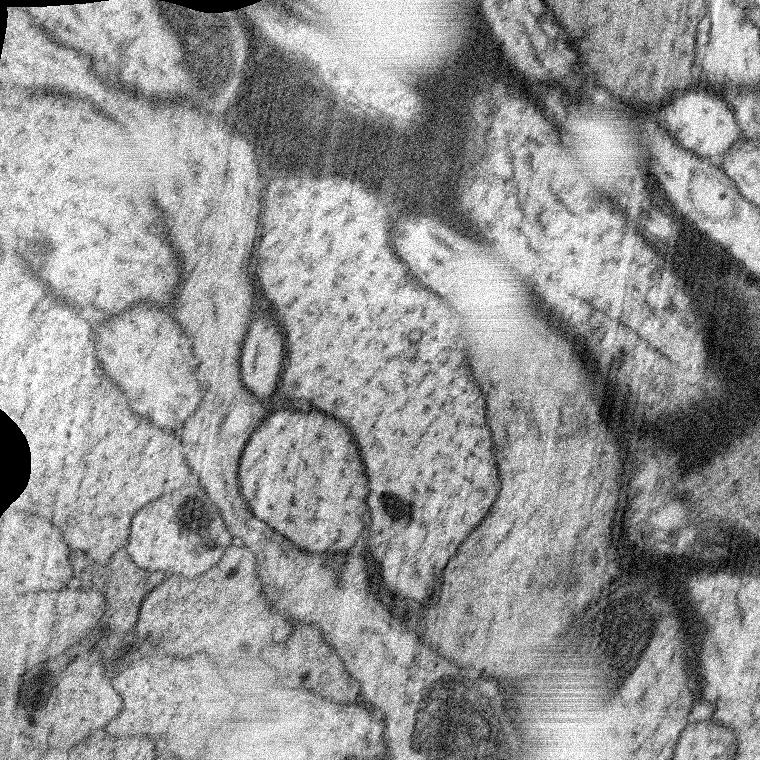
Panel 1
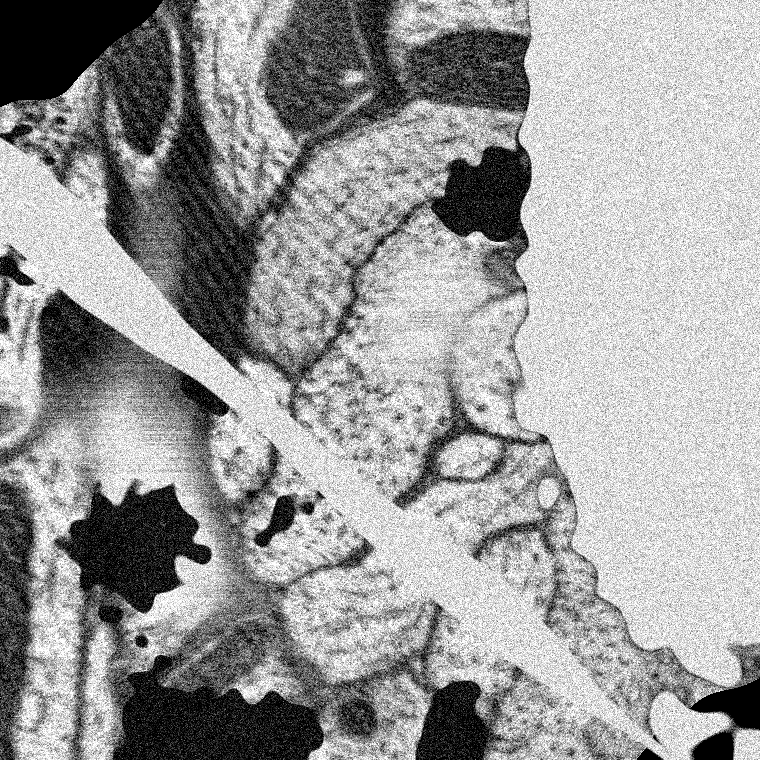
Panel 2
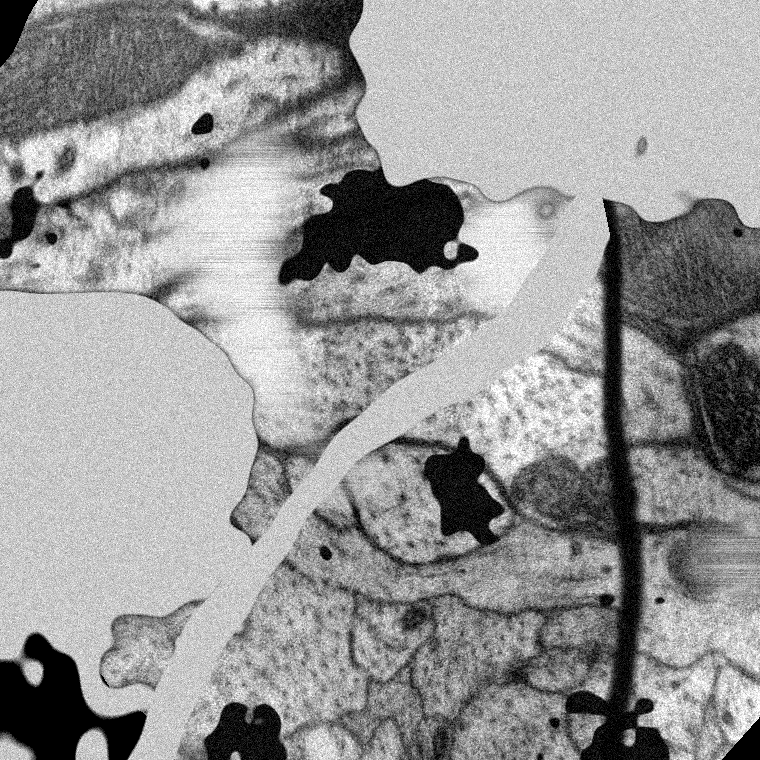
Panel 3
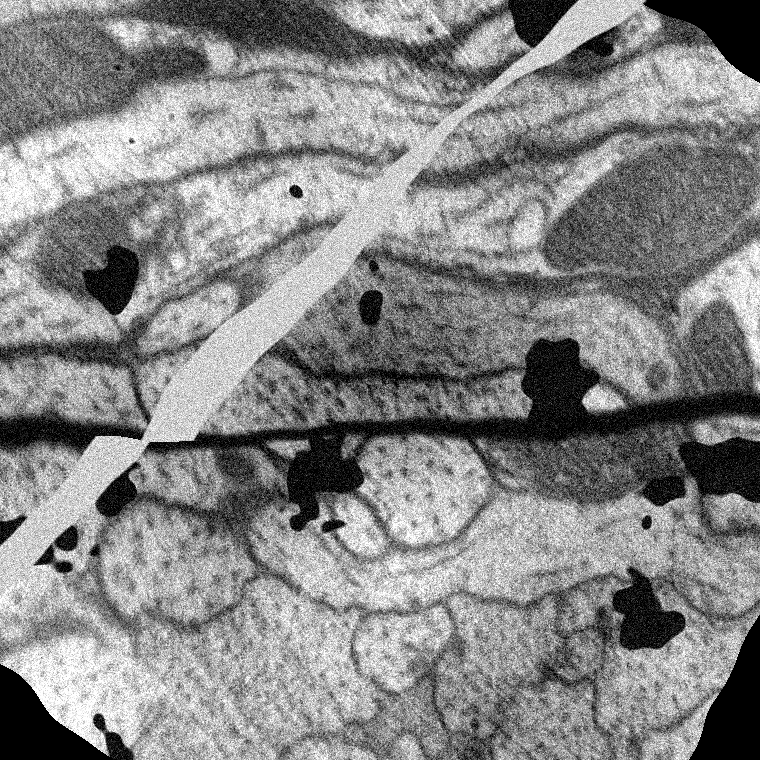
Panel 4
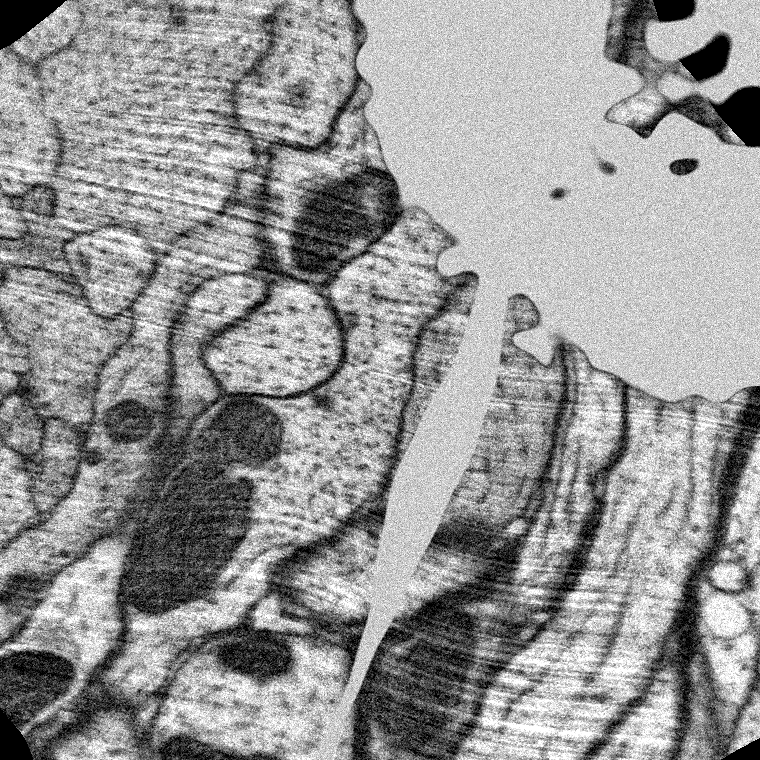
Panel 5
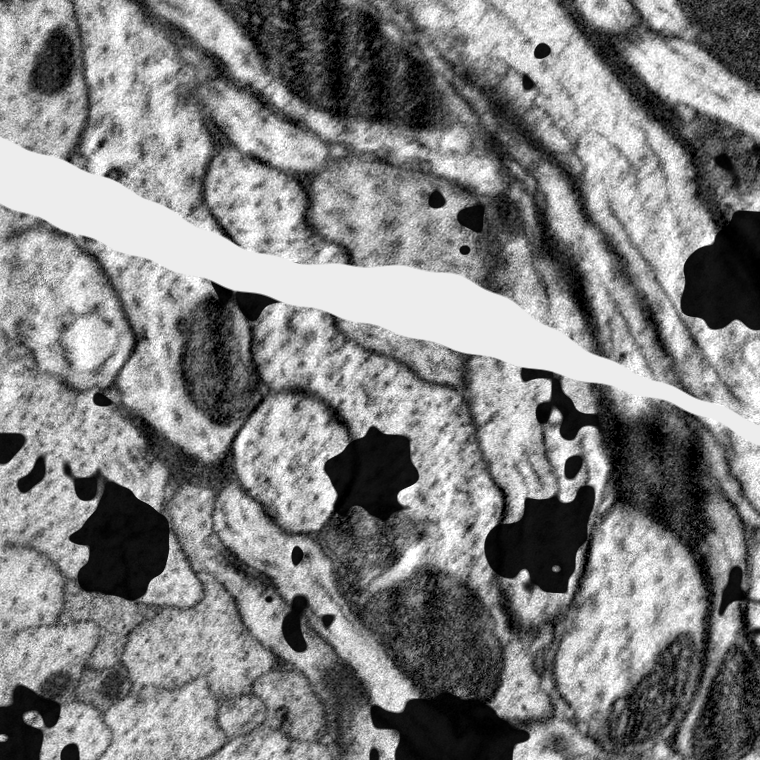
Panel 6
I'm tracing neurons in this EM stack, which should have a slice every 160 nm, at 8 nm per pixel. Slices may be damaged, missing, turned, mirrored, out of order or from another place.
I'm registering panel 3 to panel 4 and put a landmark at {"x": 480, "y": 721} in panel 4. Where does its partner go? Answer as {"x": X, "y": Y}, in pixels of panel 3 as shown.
{"x": 447, "y": 708}

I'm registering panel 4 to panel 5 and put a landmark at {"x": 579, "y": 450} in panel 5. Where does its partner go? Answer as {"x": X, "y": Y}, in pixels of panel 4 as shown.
{"x": 348, "y": 203}

